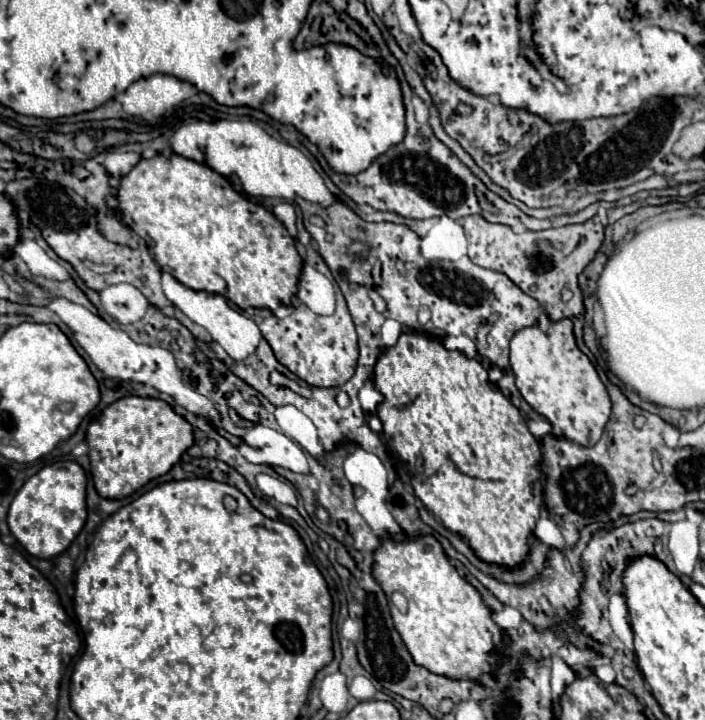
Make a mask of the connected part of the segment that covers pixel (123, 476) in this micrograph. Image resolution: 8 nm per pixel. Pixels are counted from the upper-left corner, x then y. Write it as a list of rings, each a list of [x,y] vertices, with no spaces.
[[[132,395],[108,405],[102,411],[102,415],[90,423],[86,431],[86,443],[89,447],[90,465],[92,465],[90,473],[98,495],[106,499],[124,499],[134,491],[138,491],[140,487],[144,487],[148,481],[166,475],[172,469],[172,465],[182,457],[182,453],[192,447],[194,435],[192,435],[192,425],[182,415],[178,415],[166,401]]]

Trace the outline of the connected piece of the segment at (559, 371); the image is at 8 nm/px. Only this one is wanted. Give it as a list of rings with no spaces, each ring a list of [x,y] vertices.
[[[570,319],[552,321],[546,331],[538,325],[516,331],[510,339],[510,365],[522,397],[550,421],[556,435],[564,435],[584,447],[592,447],[600,439],[610,417],[610,397],[592,361],[578,349]]]

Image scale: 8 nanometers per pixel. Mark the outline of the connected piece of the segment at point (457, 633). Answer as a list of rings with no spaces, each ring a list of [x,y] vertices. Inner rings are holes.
[[[434,535],[416,539],[386,537],[374,551],[372,575],[386,597],[394,591],[406,597],[406,613],[400,613],[394,605],[390,605],[390,611],[396,631],[418,665],[450,679],[468,677],[472,681],[478,681],[482,673],[494,671],[494,665],[500,661],[494,649],[502,649],[502,629],[492,621],[480,593],[458,575]]]

